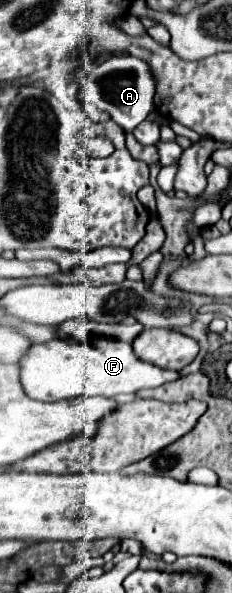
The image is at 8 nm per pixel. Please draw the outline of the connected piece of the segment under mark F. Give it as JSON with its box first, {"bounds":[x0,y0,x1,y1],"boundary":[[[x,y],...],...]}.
{"bounds":[21,338,179,402],"boundary":[[[99,338],[95,346],[75,340],[49,340],[33,344],[21,358],[21,384],[27,396],[43,402],[57,402],[77,396],[117,396],[139,392],[143,388],[157,388],[179,378],[179,372],[161,370],[155,364],[143,362],[135,356],[129,342],[115,338]]]}

